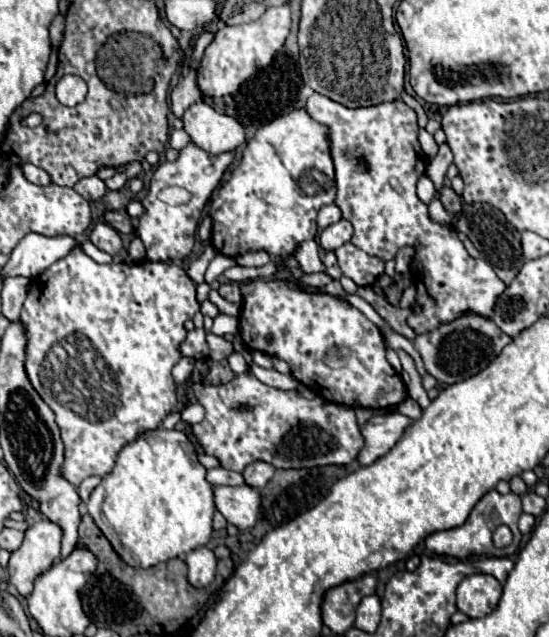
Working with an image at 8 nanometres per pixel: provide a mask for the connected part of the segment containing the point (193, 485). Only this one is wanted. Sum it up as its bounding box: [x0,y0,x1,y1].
[101,427,215,567]

